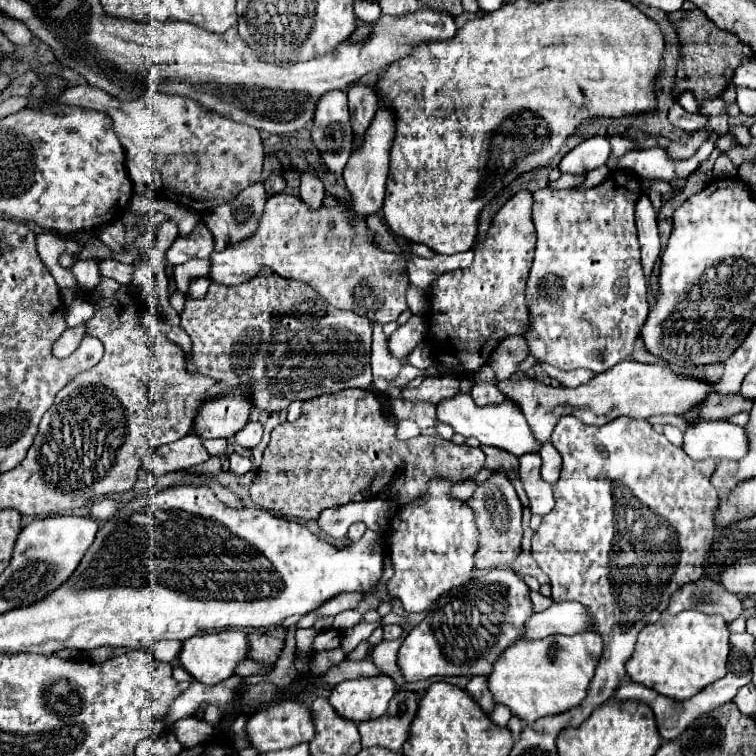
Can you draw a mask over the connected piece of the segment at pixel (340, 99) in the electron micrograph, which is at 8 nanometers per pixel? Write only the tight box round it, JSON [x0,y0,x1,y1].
[312,91,354,173]

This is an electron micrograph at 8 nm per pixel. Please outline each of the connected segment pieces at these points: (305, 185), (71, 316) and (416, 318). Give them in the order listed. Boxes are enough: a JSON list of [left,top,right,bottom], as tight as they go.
[[300,173,324,209],[66,299,96,327],[388,315,426,359]]

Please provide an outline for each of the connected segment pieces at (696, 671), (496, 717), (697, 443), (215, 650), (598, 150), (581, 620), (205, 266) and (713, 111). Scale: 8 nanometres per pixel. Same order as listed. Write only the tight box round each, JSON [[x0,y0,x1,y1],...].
[[626,611,730,701],[490,705,510,727],[682,421,748,459],[180,631,248,685],[560,137,612,175],[522,601,590,639],[174,259,210,296],[698,97,722,117]]

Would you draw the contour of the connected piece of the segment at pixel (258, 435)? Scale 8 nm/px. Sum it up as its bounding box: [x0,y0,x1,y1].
[234,425,262,449]

